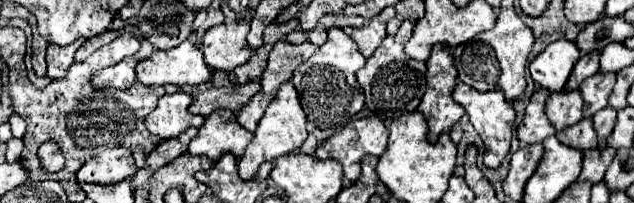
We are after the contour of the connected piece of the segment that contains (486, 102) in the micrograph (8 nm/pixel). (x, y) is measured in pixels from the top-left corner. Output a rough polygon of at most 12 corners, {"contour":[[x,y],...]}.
{"contour":[[458,83],[462,105],[484,143],[484,165],[510,151],[516,113],[498,91]]}

